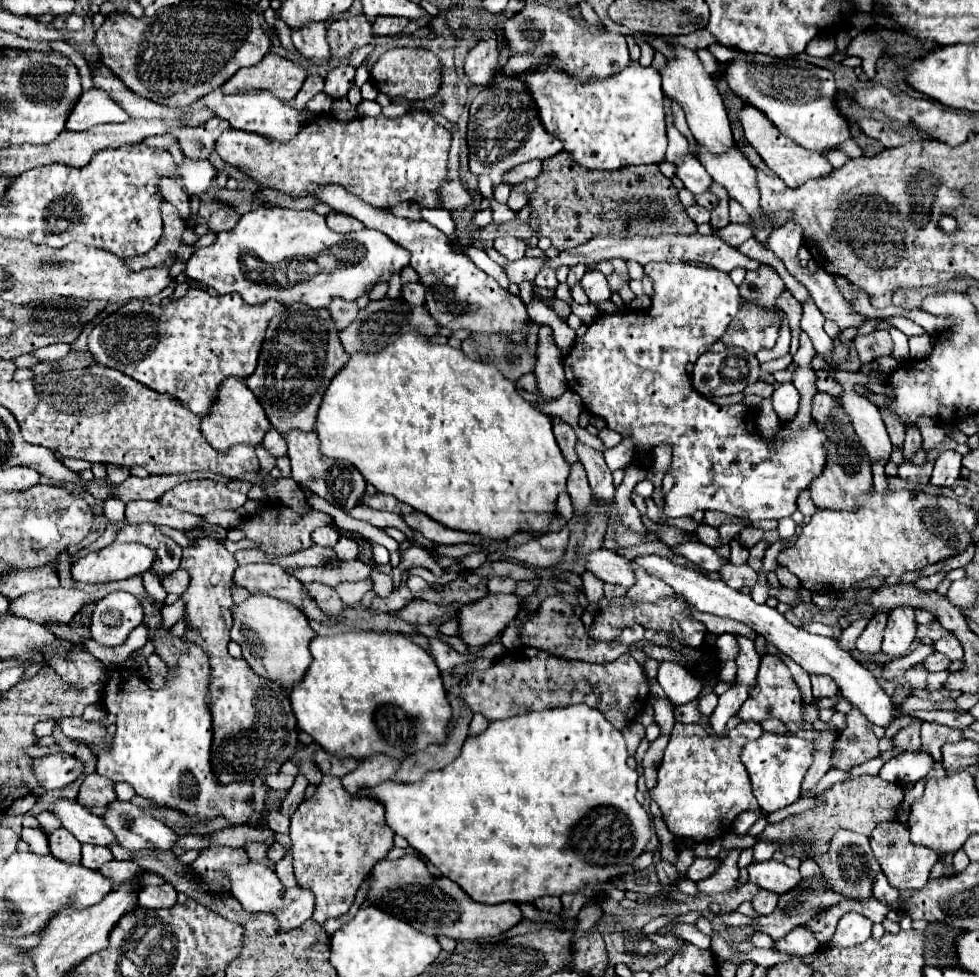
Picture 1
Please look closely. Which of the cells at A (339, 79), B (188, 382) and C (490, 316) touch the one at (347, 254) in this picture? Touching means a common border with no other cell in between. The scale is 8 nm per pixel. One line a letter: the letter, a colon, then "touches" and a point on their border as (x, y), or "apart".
A: apart
B: touches (252, 303)
C: touches (392, 240)

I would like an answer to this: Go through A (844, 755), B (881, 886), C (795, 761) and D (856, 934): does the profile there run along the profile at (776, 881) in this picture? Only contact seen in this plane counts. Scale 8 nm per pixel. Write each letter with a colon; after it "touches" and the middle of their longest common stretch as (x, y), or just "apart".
A: apart
B: apart
C: apart
D: apart

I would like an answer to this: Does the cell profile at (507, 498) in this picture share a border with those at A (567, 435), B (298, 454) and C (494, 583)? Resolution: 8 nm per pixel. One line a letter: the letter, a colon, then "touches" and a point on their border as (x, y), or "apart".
A: touches (558, 445)
B: touches (338, 459)
C: apart

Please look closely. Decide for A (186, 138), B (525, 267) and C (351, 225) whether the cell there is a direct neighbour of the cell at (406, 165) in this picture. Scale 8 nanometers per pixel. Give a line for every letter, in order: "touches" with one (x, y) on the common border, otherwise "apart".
A: touches (219, 136)
B: apart
C: apart

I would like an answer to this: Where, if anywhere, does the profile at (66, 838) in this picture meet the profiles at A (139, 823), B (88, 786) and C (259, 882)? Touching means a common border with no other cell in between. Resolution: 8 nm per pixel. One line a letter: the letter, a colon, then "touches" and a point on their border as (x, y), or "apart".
A: apart
B: apart
C: apart

